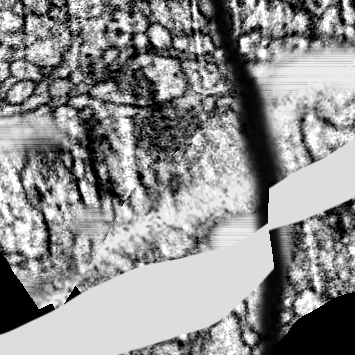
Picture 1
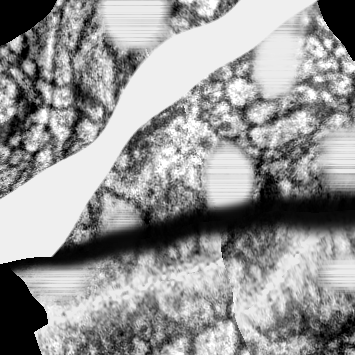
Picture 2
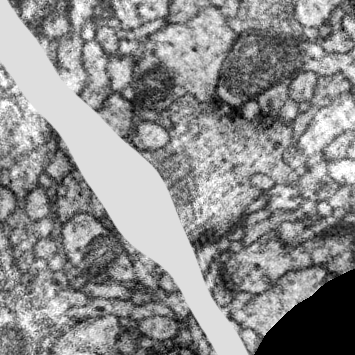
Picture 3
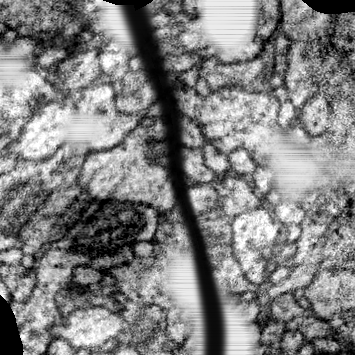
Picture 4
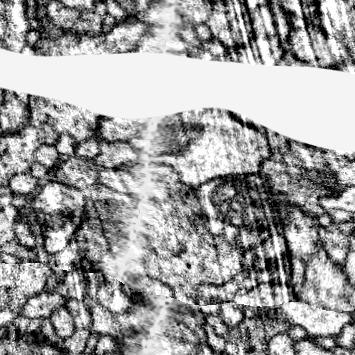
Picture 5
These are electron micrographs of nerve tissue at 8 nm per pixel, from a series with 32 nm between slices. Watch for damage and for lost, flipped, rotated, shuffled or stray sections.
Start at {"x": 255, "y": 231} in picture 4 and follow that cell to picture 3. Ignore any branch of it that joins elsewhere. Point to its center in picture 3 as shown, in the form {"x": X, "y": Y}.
{"x": 90, "y": 244}

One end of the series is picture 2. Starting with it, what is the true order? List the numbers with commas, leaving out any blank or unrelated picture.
2, 3, 1, 5, 4

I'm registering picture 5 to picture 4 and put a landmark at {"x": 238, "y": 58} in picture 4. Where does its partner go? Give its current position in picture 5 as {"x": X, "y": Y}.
{"x": 72, "y": 0}

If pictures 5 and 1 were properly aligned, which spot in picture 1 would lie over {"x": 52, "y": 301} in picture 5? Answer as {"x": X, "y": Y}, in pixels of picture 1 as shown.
{"x": 33, "y": 76}

